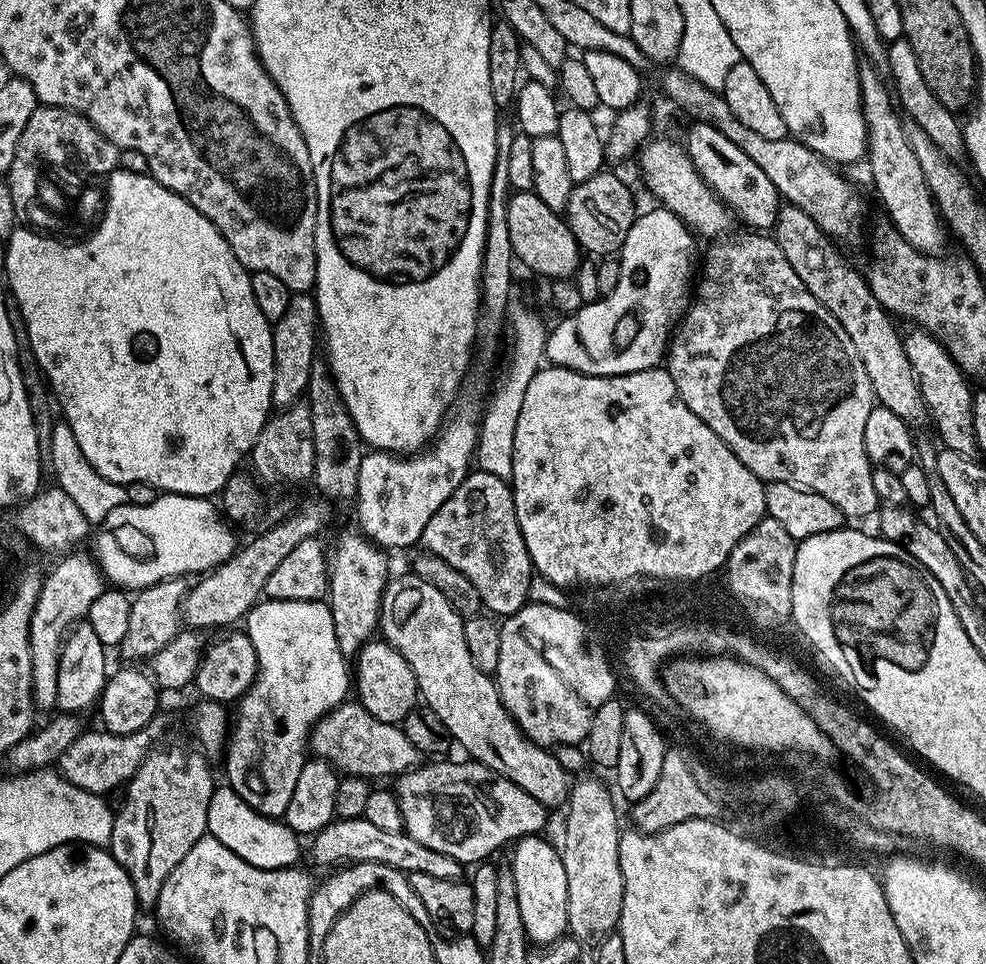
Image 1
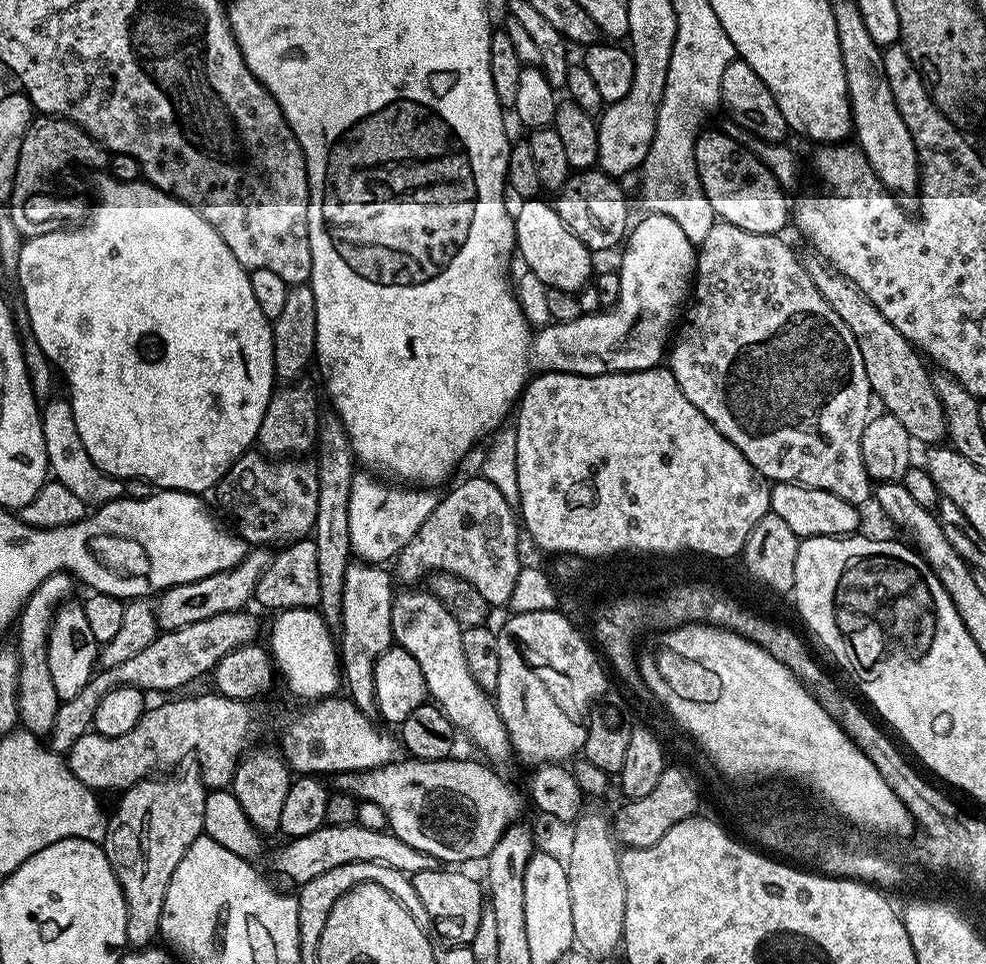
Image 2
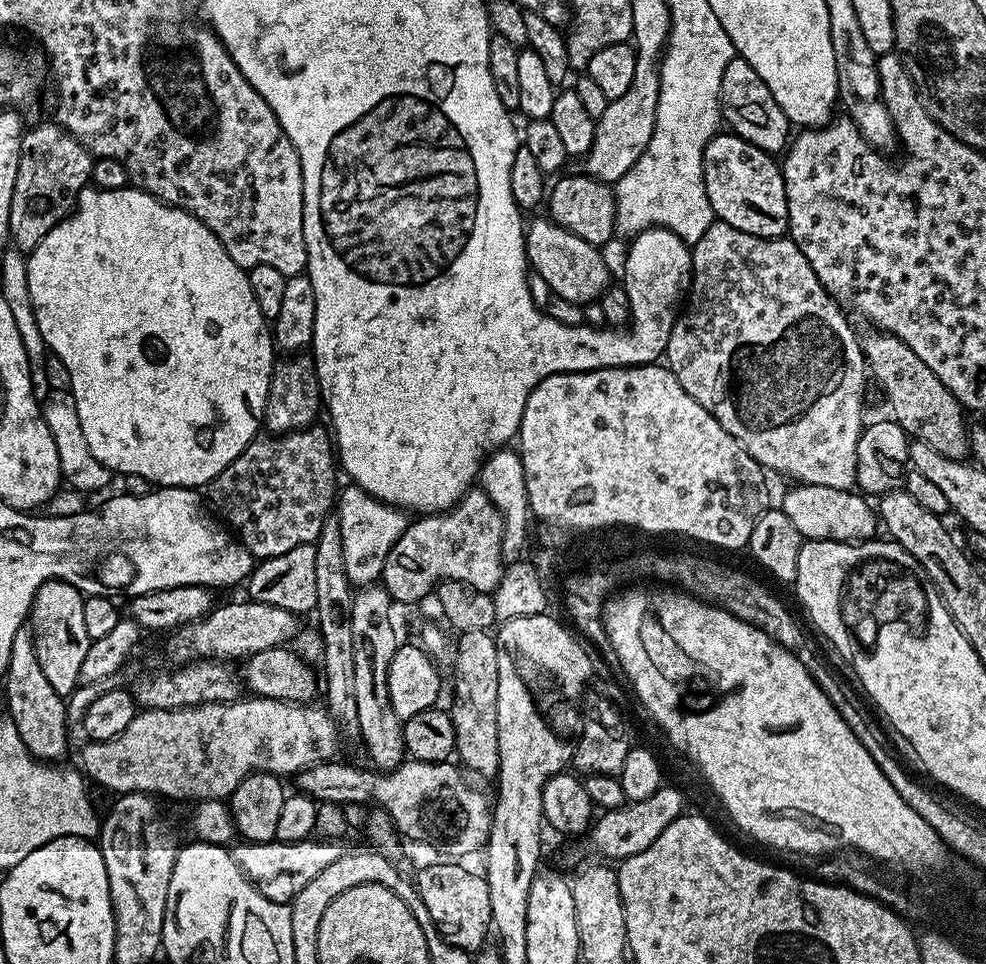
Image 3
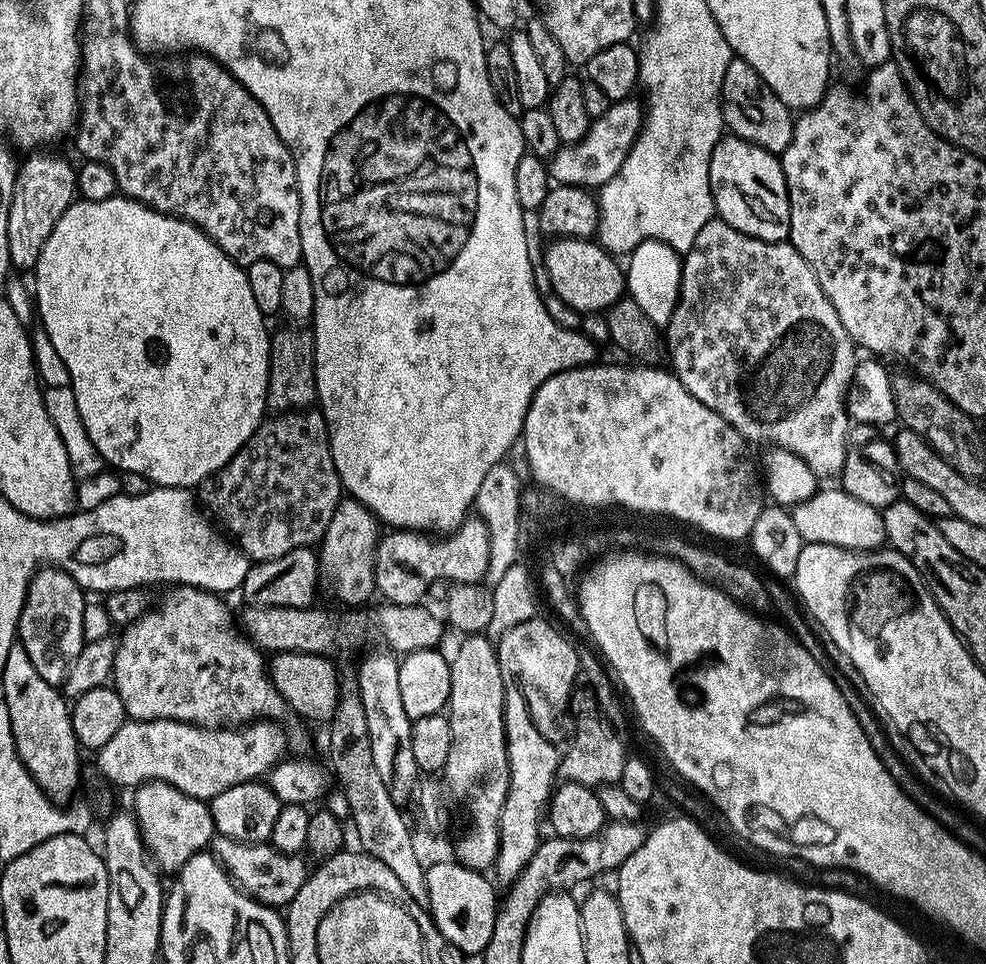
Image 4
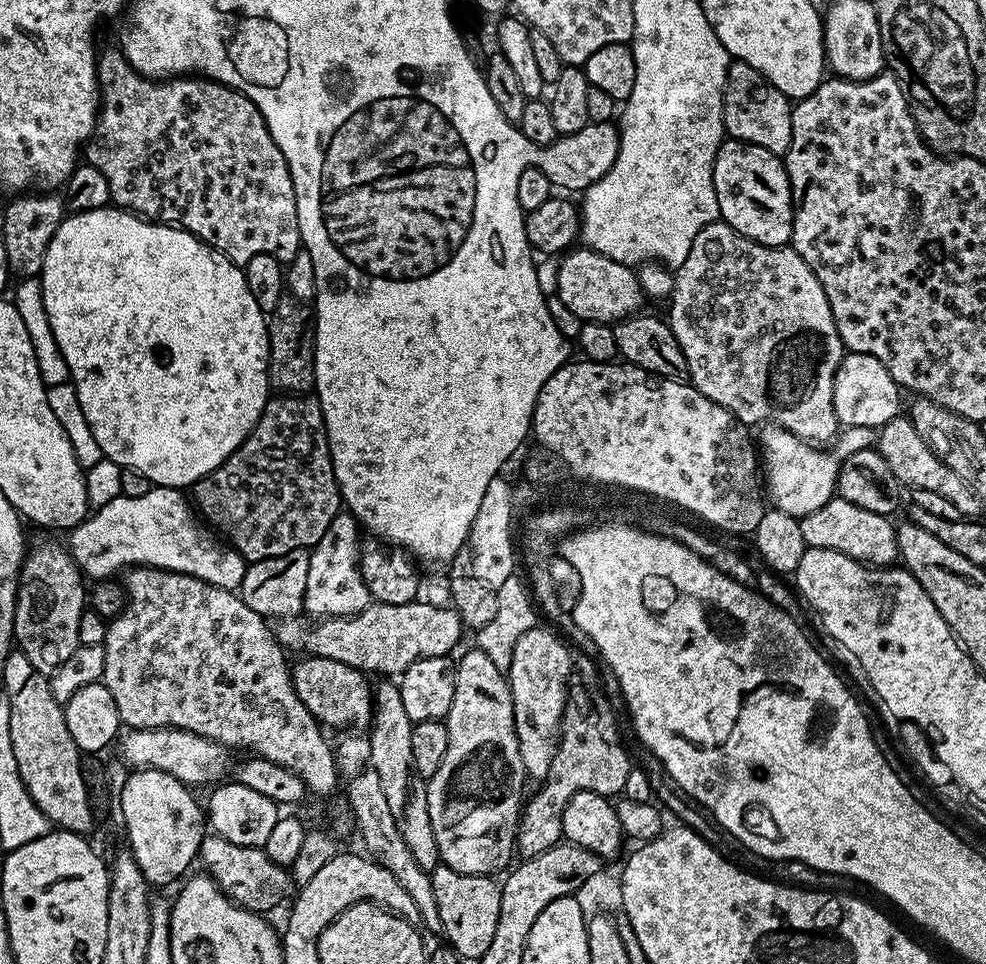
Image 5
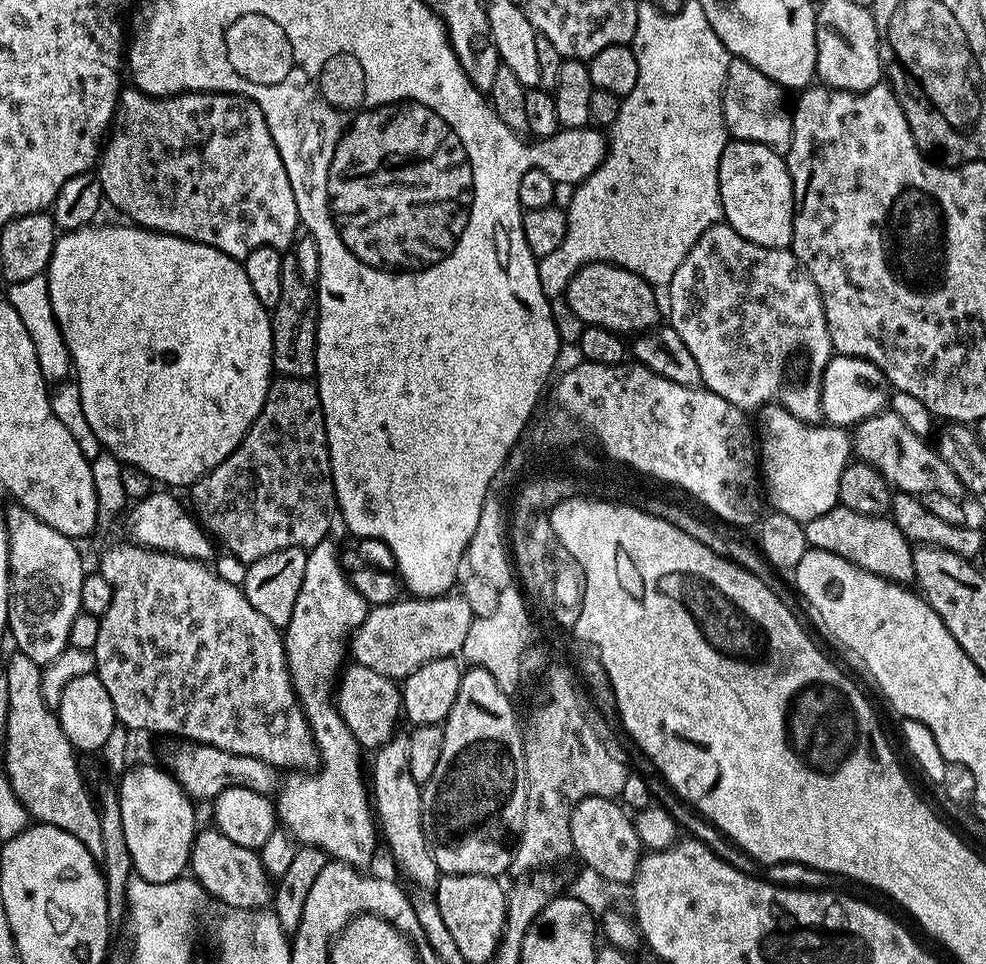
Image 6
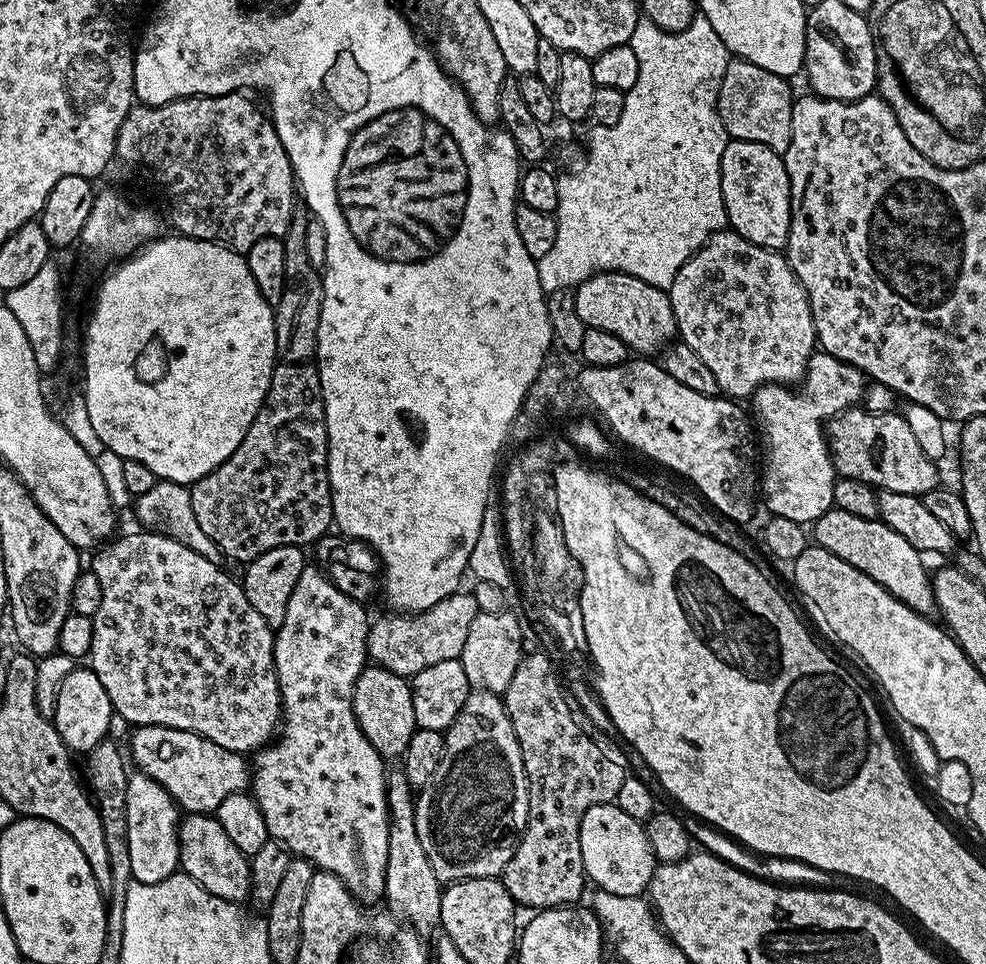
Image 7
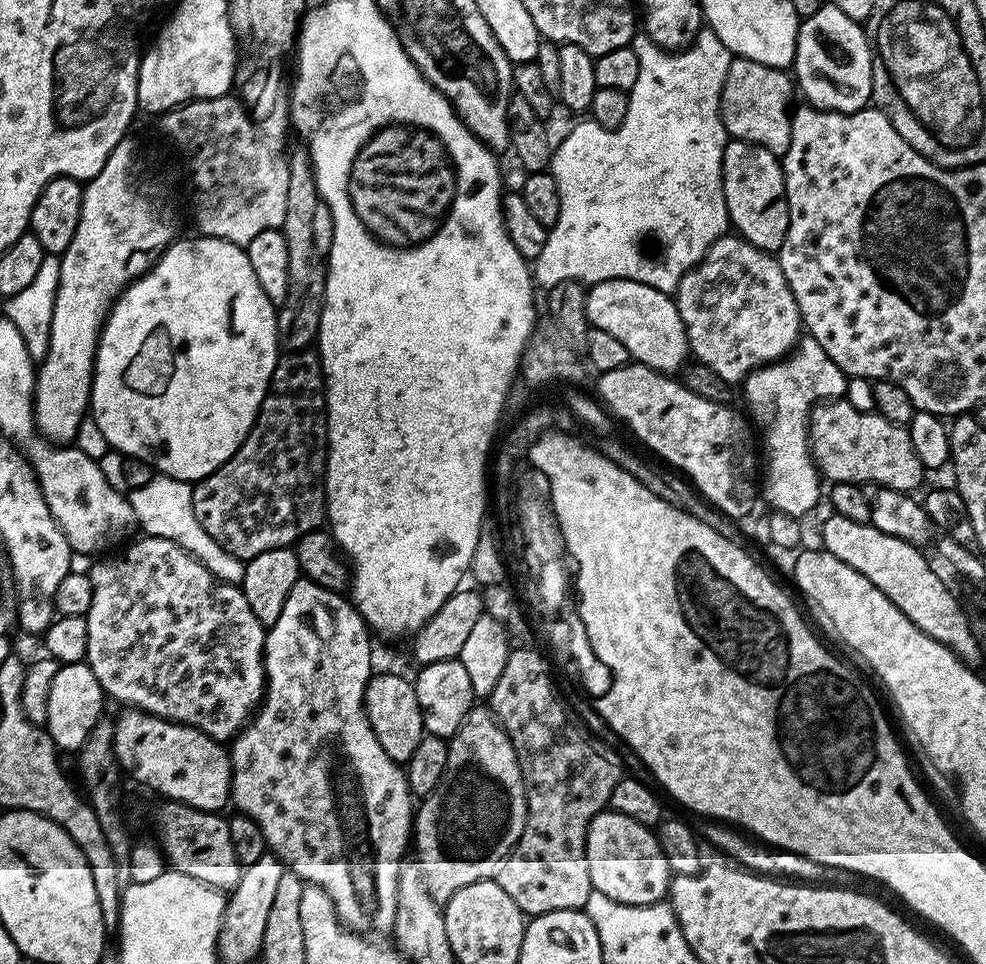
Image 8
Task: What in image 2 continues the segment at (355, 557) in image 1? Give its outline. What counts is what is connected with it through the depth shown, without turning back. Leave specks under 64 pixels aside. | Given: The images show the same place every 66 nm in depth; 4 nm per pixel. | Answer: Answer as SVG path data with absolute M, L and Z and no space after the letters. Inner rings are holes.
M352 562L349 563L348 569L346 570L346 582L342 586L342 618L340 619L340 626L338 629L338 658L342 663L342 684L346 689L348 687L347 695L354 701L358 706L358 710L367 712L369 714L377 711L376 706L376 664L380 661L380 655L387 650L387 648L393 647L394 641L392 638L392 602L394 599L394 587L392 588L392 580L394 584L394 576L387 567L378 564L365 564L363 562Z

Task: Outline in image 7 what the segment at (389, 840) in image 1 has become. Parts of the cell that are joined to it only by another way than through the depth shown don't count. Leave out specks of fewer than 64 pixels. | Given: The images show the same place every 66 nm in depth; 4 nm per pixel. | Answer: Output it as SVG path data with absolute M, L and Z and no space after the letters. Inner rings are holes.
M185 815L179 821L179 841L179 867L184 874L197 880L206 891L209 891L210 894L217 895L218 898L235 902L244 902L244 899L246 901L249 899L252 891L252 865L249 857L244 856L242 850L238 850L238 846L234 846L234 842L230 842L230 838L226 835L226 830L222 826L222 822L218 822L215 815Z

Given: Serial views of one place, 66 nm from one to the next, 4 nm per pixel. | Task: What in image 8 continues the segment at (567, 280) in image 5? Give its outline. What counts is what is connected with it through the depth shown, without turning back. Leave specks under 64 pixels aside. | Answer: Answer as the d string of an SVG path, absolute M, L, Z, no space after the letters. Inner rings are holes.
M626 278L603 280L585 291L585 318L589 325L606 330L626 346L629 357L637 364L644 364L655 372L676 374L689 363L686 326L683 325L675 299L654 286Z

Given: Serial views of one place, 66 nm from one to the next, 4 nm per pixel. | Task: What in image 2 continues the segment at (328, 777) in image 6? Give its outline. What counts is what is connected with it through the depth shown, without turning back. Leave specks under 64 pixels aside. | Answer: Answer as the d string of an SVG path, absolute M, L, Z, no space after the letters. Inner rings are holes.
M357 471L350 486L350 546L357 561L384 566L395 561L406 542L418 534L438 503L438 496L427 487L401 486L369 472Z

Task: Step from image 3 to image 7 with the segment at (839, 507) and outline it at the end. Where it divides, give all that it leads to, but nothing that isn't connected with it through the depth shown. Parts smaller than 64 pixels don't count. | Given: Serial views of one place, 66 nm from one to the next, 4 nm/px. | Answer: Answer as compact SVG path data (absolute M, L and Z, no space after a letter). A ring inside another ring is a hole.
M838 507L829 508L814 525L815 543L821 548L830 550L842 562L850 562L862 574L874 578L878 586L882 586L894 598L898 598L906 606L910 606L922 616L931 617L937 611L936 595L932 589L932 576L924 569L925 557L898 530L890 530L877 518L854 518L854 514L846 514L846 510Z

